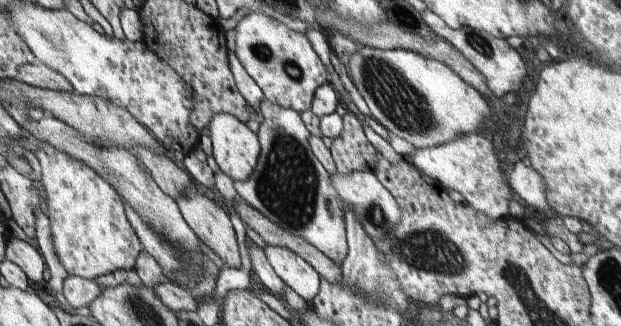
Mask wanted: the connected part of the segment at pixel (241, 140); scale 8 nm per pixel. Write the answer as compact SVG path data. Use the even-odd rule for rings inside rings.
M231 114L213 116L209 126L212 156L220 170L231 179L245 182L260 160L260 140L243 121Z

